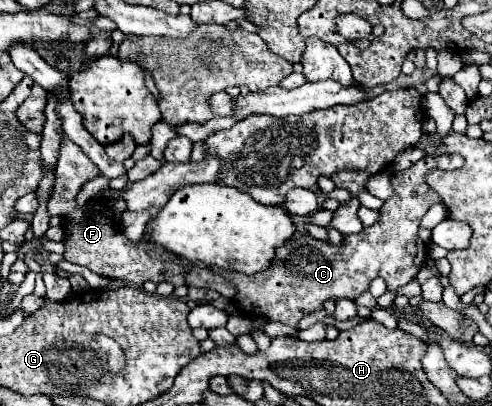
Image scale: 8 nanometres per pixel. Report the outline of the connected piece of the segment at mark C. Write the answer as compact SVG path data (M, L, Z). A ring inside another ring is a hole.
M425 155L407 171L393 173L393 195L379 209L377 223L357 235L347 235L343 247L337 247L333 243L321 243L311 235L299 235L291 237L285 247L277 249L273 265L267 271L255 275L225 269L215 271L237 287L235 303L241 311L249 313L251 305L251 311L257 313L259 309L259 313L269 321L279 321L291 327L297 325L297 321L307 313L307 309L309 313L321 309L323 303L331 297L357 299L363 291L369 289L369 283L375 277L383 277L387 289L395 291L415 279L415 275L423 267L427 259L427 247L419 239L419 221L431 205L441 203L441 197L425 185L423 175L429 169L455 170L463 164L461 155Z

